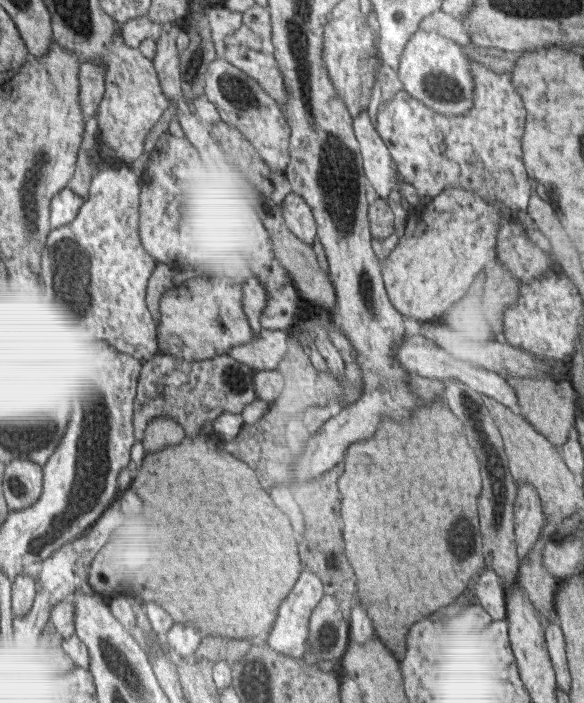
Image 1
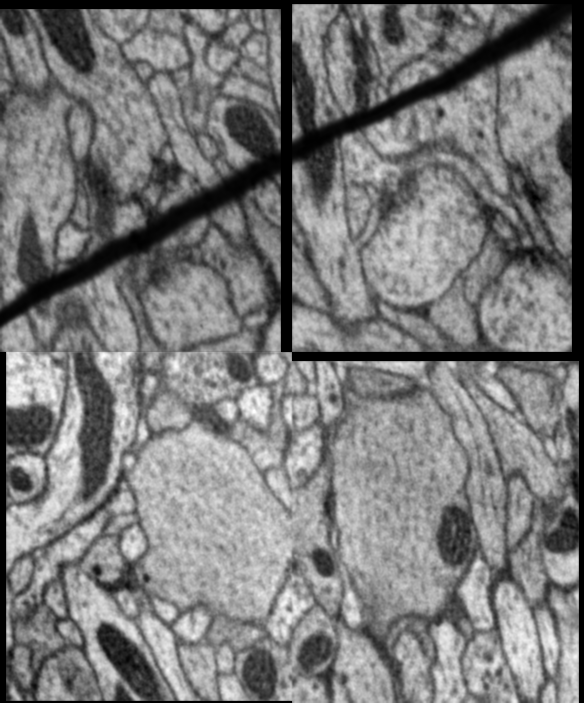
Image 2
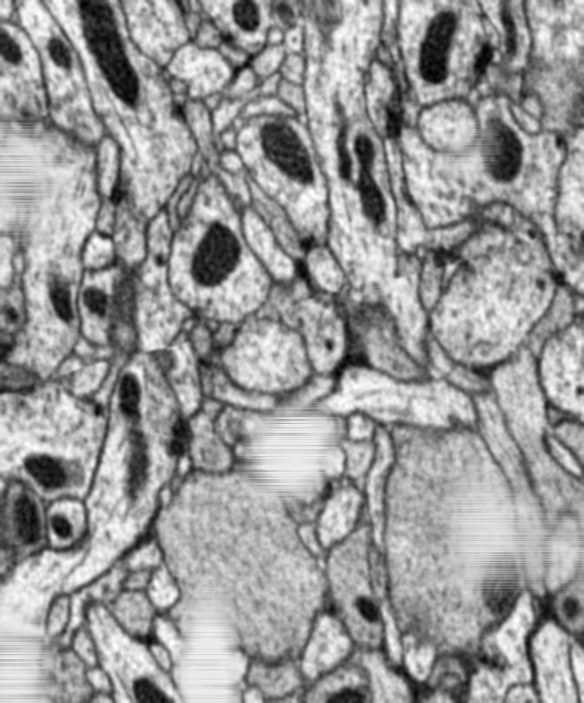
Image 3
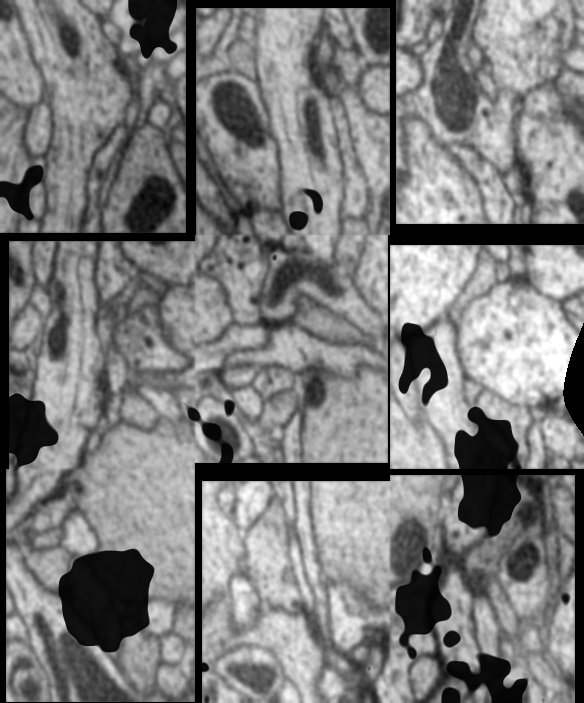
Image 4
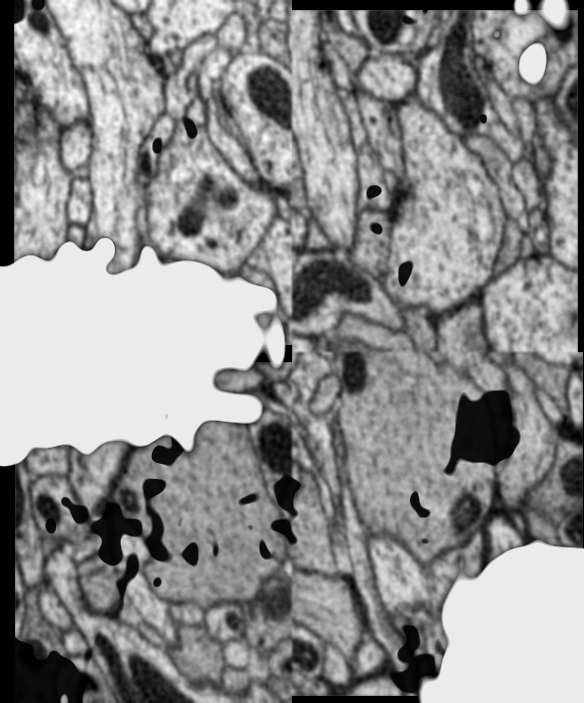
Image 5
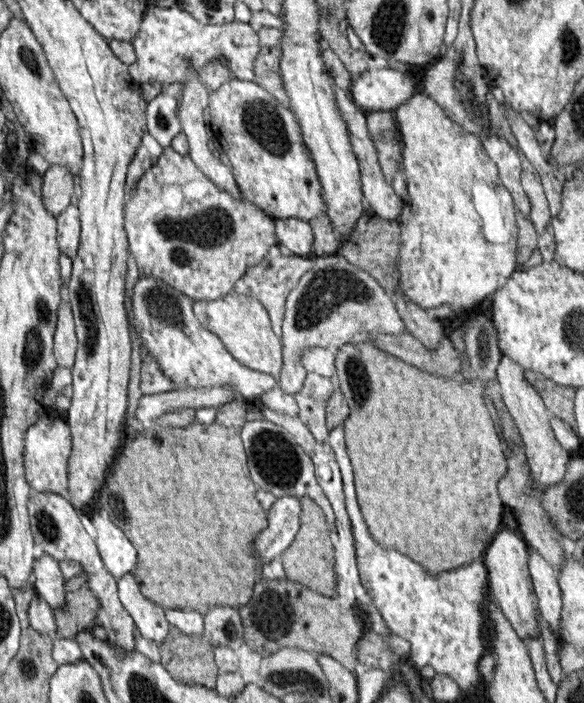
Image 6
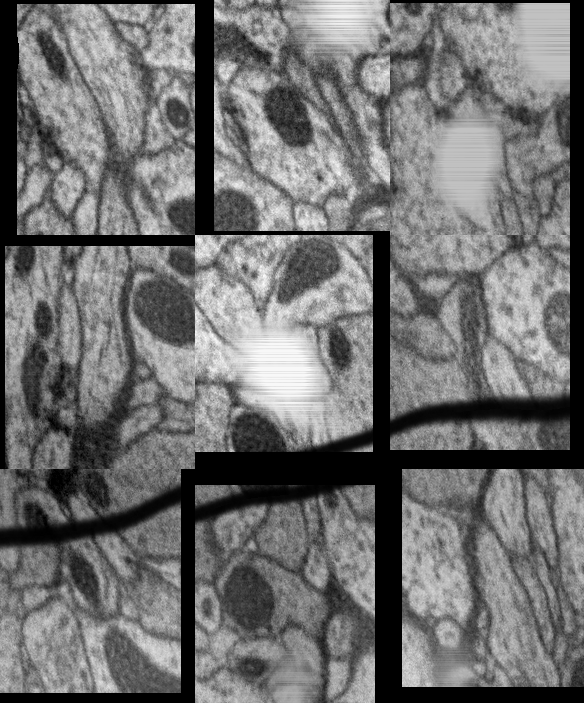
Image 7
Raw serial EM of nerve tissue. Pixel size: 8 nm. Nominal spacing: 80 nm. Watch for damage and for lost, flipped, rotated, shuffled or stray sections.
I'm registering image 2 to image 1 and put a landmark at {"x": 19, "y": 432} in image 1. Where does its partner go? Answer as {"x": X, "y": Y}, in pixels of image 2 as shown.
{"x": 21, "y": 422}

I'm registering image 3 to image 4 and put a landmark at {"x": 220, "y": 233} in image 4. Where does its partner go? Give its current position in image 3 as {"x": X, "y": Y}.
{"x": 275, "y": 272}

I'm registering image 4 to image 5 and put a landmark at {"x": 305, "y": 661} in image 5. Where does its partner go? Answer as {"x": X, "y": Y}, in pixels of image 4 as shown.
{"x": 256, "y": 686}

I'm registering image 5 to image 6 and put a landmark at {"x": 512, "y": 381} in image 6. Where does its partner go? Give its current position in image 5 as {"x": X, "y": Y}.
{"x": 506, "y": 357}

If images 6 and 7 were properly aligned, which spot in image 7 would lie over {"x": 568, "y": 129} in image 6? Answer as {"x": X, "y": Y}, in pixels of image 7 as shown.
{"x": 554, "y": 123}

